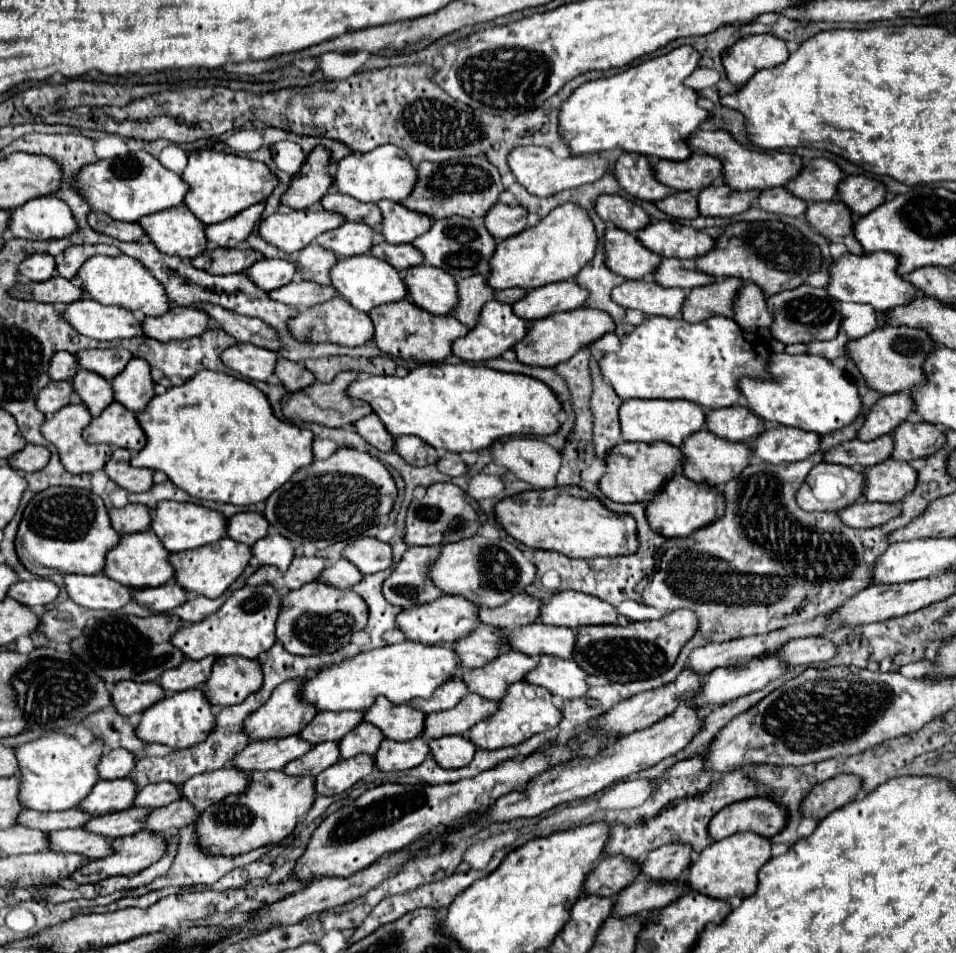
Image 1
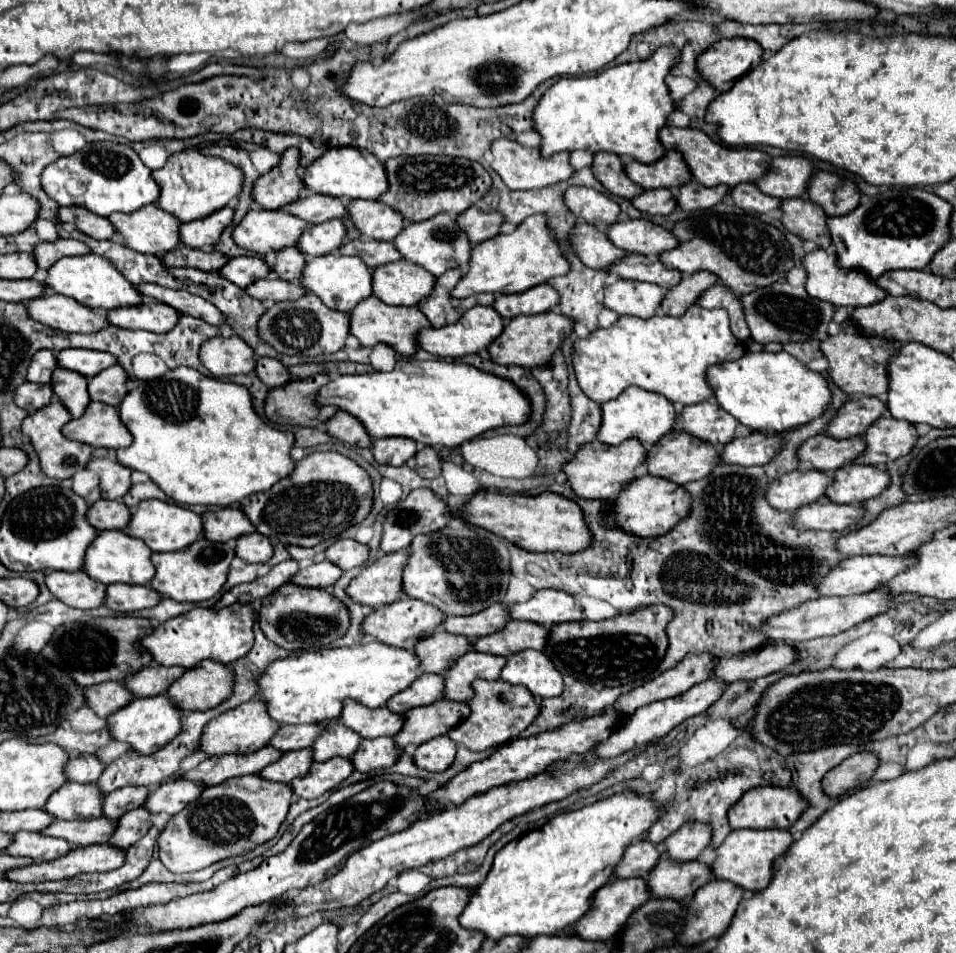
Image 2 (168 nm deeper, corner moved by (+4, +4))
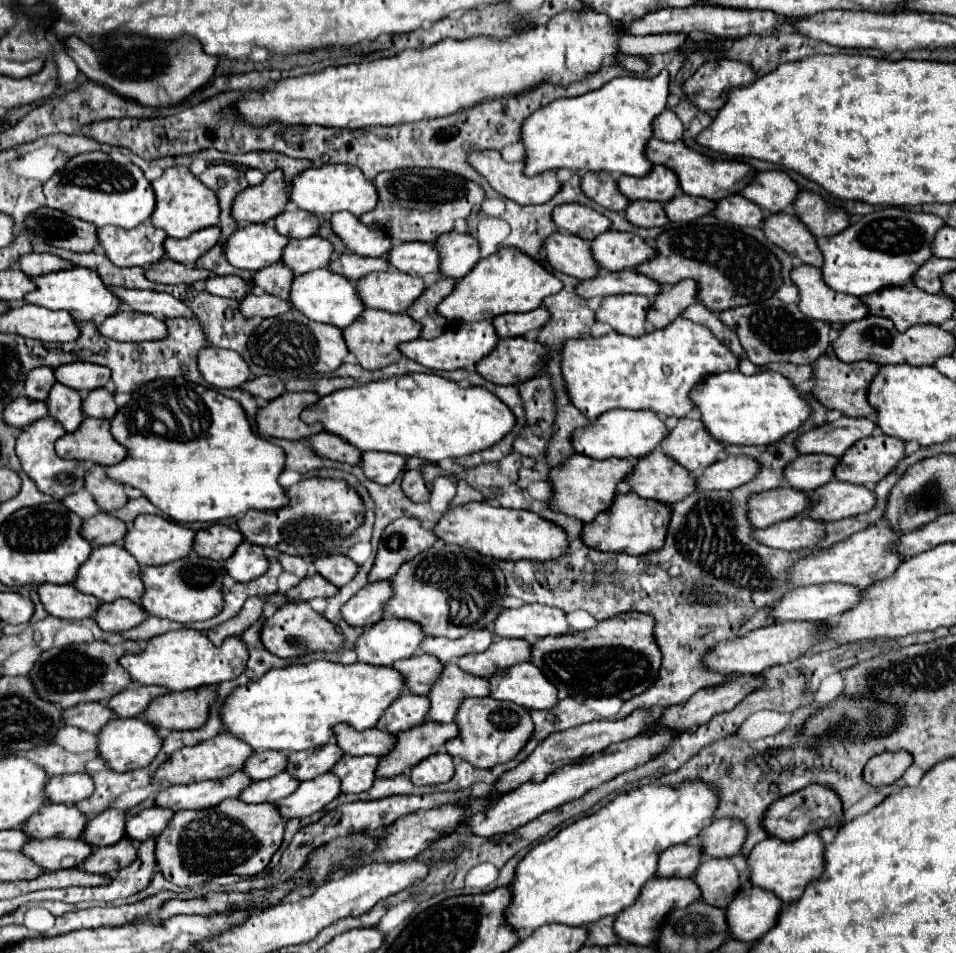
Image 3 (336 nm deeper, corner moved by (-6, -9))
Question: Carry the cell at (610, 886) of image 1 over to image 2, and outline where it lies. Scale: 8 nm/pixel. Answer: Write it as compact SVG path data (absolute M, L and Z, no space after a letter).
M636 842L632 844L622 862L618 864L614 876L628 876L628 878L634 878L634 876L640 876L640 878L646 878L650 874L650 870L656 866L660 858L660 850L656 844L652 842Z

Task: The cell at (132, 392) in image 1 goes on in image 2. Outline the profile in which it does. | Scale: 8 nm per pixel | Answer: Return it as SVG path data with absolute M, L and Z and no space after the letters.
M118 364L102 370L100 374L92 376L88 380L90 400L104 402L110 406L118 406L122 402L122 398L126 396L126 390L128 390L126 380L128 380L128 376Z

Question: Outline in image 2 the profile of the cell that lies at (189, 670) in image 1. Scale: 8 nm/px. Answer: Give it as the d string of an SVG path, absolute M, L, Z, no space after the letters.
M146 666L138 670L136 674L128 676L124 680L126 690L134 698L146 698L146 696L158 696L168 690L168 686L184 674L182 668L166 668L166 666Z

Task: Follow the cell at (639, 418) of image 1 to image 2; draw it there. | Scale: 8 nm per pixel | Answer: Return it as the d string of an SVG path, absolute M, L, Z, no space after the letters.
M630 386L630 390L624 390L618 398L602 404L602 422L596 438L610 446L618 446L628 438L636 438L642 444L652 446L672 430L674 416L674 406L666 402L666 398L662 398L660 394L650 394L648 390L638 390L638 386Z

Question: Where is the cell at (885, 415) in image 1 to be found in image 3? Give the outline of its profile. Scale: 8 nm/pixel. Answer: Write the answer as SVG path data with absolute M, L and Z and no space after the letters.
M840 417L838 421L824 423L818 429L802 433L796 441L800 453L824 453L842 457L856 441L870 437L876 429L876 421L866 417Z

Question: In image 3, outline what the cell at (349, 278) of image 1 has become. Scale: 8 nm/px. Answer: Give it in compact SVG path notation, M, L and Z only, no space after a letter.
M316 269L316 271L308 271L308 273L294 277L292 291L290 291L290 303L296 305L296 309L302 311L308 319L320 321L320 323L330 323L340 329L354 323L356 317L360 317L360 313L366 309L356 291L356 285L328 269Z

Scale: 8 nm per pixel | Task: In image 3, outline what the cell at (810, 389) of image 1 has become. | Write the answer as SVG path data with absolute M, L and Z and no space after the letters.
M726 371L710 375L692 389L690 397L702 411L702 421L710 435L726 445L772 445L784 435L798 431L812 413L810 403L802 397L796 385L776 371L754 375Z

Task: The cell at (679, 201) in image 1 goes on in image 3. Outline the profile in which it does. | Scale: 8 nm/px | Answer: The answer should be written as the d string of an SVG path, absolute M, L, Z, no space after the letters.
M632 201L626 209L626 219L636 227L664 227L670 223L668 215L664 215L664 205L650 201Z

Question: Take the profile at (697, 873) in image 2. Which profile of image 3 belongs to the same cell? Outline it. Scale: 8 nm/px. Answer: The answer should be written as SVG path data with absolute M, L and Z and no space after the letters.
M702 859L692 877L700 887L702 901L724 909L740 887L740 873L734 859Z

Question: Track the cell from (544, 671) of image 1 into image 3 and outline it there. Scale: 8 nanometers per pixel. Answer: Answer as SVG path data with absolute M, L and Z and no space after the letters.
M518 663L508 671L490 677L490 697L512 701L526 709L550 709L558 705L558 689L544 679L544 673L534 663Z

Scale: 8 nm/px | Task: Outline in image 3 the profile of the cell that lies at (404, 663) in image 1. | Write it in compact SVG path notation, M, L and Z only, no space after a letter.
M312 661L306 665L290 665L268 671L262 679L234 689L222 707L224 729L246 741L254 751L304 751L316 749L332 741L332 727L338 723L350 723L354 729L364 731L376 727L384 711L404 693L406 679L394 667L376 667L368 663L342 665L332 661Z

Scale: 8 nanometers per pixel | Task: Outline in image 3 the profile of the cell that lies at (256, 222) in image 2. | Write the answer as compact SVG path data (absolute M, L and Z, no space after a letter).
M272 223L246 225L224 243L224 255L238 269L260 271L282 259L288 241L290 239L280 235Z

